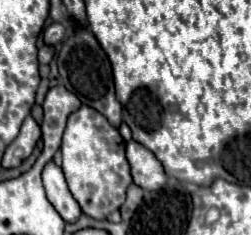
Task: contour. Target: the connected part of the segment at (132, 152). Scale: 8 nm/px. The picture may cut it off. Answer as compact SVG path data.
M127 142L127 160L131 162L133 182L143 190L161 190L167 182L161 162L139 142Z

